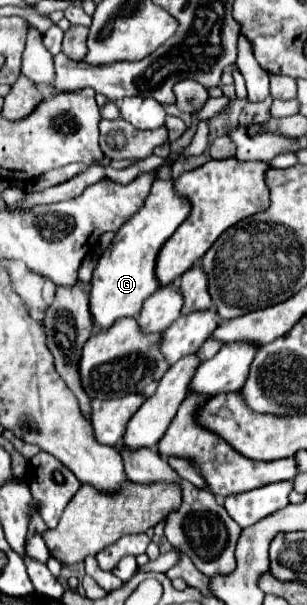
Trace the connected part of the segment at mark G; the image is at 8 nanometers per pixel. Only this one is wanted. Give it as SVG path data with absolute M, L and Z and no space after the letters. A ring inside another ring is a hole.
M156 180L144 206L122 224L116 232L108 250L100 256L94 276L92 276L92 292L90 292L90 310L94 316L94 324L98 330L110 328L118 318L138 316L142 304L148 296L152 296L160 282L156 278L156 258L164 242L174 234L174 230L188 218L192 204L174 190L174 180Z

